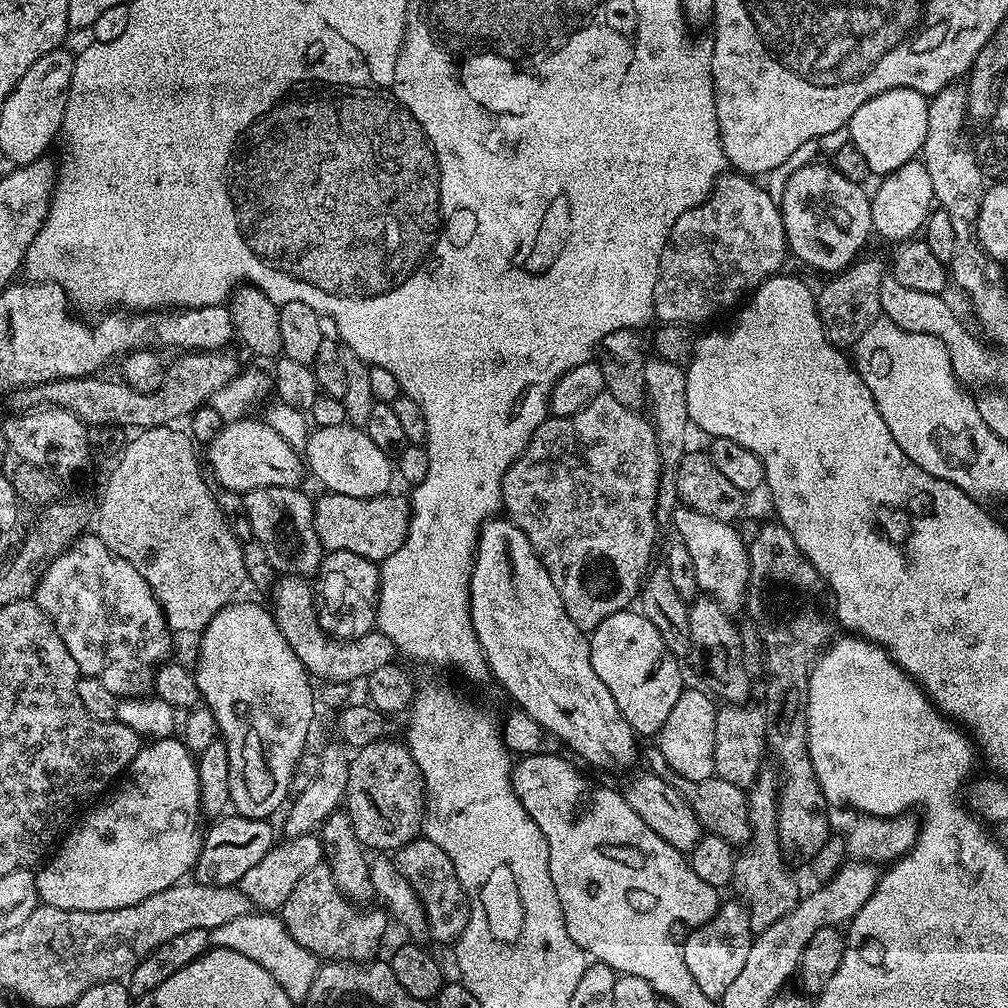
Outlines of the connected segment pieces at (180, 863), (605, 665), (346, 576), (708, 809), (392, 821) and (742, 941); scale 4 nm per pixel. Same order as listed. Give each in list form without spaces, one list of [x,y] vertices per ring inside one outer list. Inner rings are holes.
[[[169,738],[167,740],[153,740],[147,746],[141,747],[140,753],[134,758],[132,765],[128,767],[126,779],[123,783],[124,782],[124,788],[118,789],[116,793],[113,791],[111,795],[107,797],[109,800],[106,801],[105,804],[98,805],[72,833],[69,831],[67,835],[59,841],[58,847],[51,853],[51,856],[53,855],[52,861],[50,861],[50,856],[47,863],[39,869],[41,872],[37,871],[35,873],[40,904],[58,906],[58,910],[118,910],[126,906],[134,906],[138,902],[142,902],[162,890],[166,890],[170,886],[181,883],[181,881],[187,877],[184,875],[186,875],[187,872],[189,875],[189,873],[195,869],[196,859],[200,856],[200,845],[202,843],[202,827],[200,828],[200,820],[202,821],[202,813],[200,811],[200,786],[198,770],[196,769],[196,756],[186,747],[183,739]]]
[[[625,610],[618,614],[610,614],[590,634],[590,662],[594,666],[594,674],[602,678],[606,690],[618,702],[618,710],[622,710],[622,718],[630,722],[632,731],[641,737],[655,737],[666,722],[670,710],[674,710],[674,702],[678,702],[681,692],[685,691],[686,683],[680,677],[681,661],[662,642],[662,634],[654,622],[650,622],[639,610]]]
[[[328,552],[320,563],[318,615],[323,632],[337,640],[355,640],[376,628],[376,600],[380,597],[380,570],[373,561],[349,552]]]
[[[652,746],[643,750],[642,760],[645,760],[647,771],[652,772],[658,778],[662,778],[668,784],[675,786],[690,806],[690,810],[694,812],[698,818],[701,829],[705,833],[717,836],[718,838],[726,838],[726,842],[730,842],[734,846],[743,845],[752,836],[752,827],[750,826],[750,818],[748,817],[748,798],[745,789],[734,786],[734,782],[726,782],[719,778],[703,780],[702,782],[694,782],[676,775],[669,764],[662,758],[659,747]]]
[[[381,738],[374,744],[355,749],[348,766],[348,795],[346,811],[353,823],[354,834],[365,849],[377,848],[377,853],[392,854],[396,849],[406,846],[406,842],[421,835],[424,823],[424,779],[420,767],[414,762],[412,751],[403,743],[387,744]]]
[[[725,899],[714,915],[703,921],[704,925],[701,928],[694,929],[685,940],[682,940],[686,970],[690,970],[694,983],[701,988],[702,994],[717,1002],[738,979],[754,939],[752,928],[748,925],[747,908],[740,903],[739,899],[731,899]]]

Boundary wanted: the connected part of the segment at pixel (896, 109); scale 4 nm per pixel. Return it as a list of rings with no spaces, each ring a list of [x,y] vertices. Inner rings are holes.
[[[895,88],[884,91],[858,108],[851,116],[846,132],[849,132],[849,141],[858,147],[862,156],[866,159],[869,173],[877,176],[885,176],[896,171],[900,166],[915,159],[920,153],[928,130],[929,99],[920,91],[909,88]]]

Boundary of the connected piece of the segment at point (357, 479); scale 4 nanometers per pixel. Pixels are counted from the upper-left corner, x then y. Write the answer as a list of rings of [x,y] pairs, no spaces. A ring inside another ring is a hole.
[[[345,423],[342,426],[313,427],[302,447],[306,468],[325,485],[329,492],[350,494],[350,498],[374,498],[385,495],[394,480],[393,461],[364,433],[363,427]]]

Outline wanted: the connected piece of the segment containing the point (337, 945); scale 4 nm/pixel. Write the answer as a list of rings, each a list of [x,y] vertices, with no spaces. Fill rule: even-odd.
[[[325,862],[314,866],[314,870],[307,872],[306,878],[294,886],[278,915],[286,930],[290,930],[290,938],[294,938],[298,946],[306,946],[310,954],[324,962],[367,964],[377,959],[380,939],[390,925],[390,917],[383,907],[357,906],[346,900],[335,885],[330,866]]]

